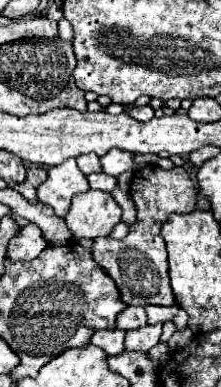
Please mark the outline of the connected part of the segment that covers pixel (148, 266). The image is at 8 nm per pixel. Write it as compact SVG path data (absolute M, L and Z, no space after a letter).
M145 166L133 174L133 180L129 184L131 200L137 208L137 220L131 226L129 234L121 240L115 240L111 236L93 238L93 260L109 274L121 294L121 300L127 306L173 306L173 290L169 290L169 276L167 276L167 250L165 242L161 238L161 226L169 218L169 214L185 214L193 212L197 206L197 188L193 188L193 182L185 168L173 168L163 170L159 166Z

